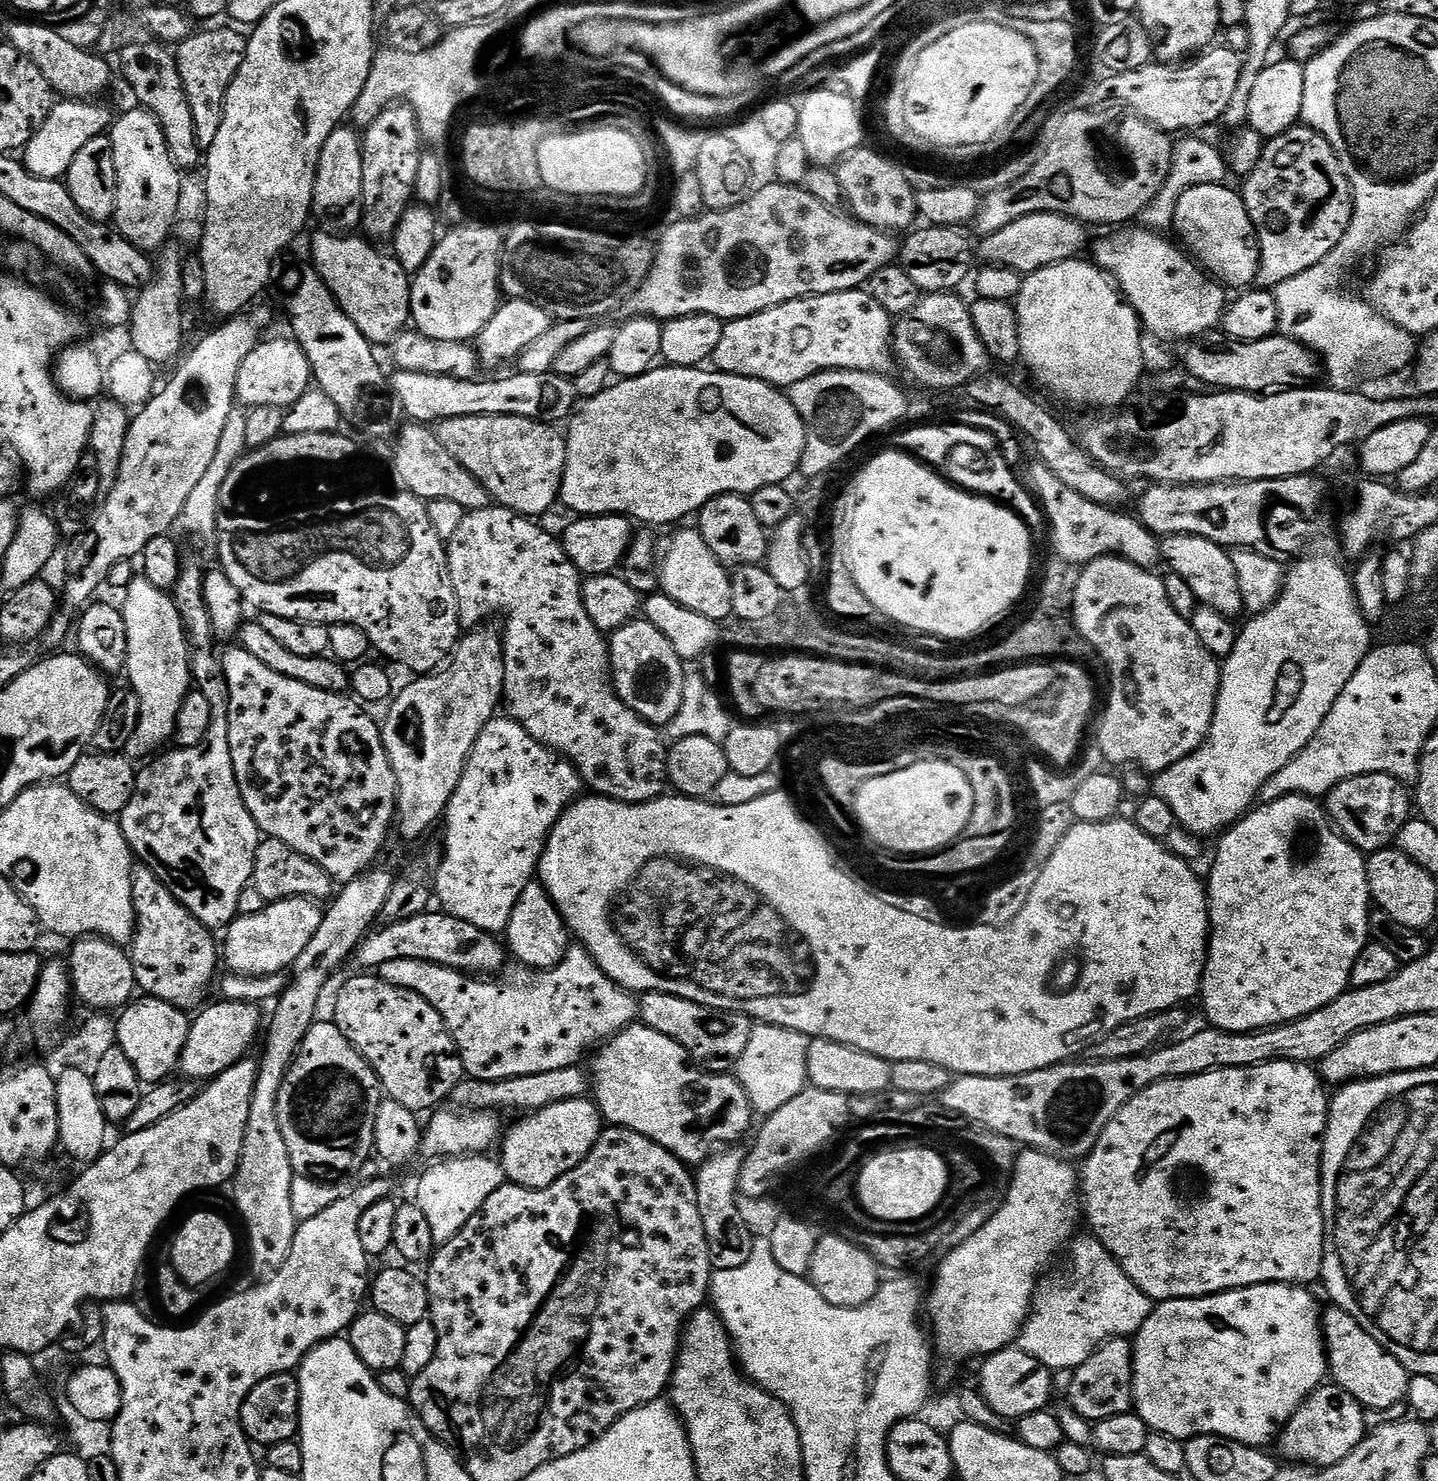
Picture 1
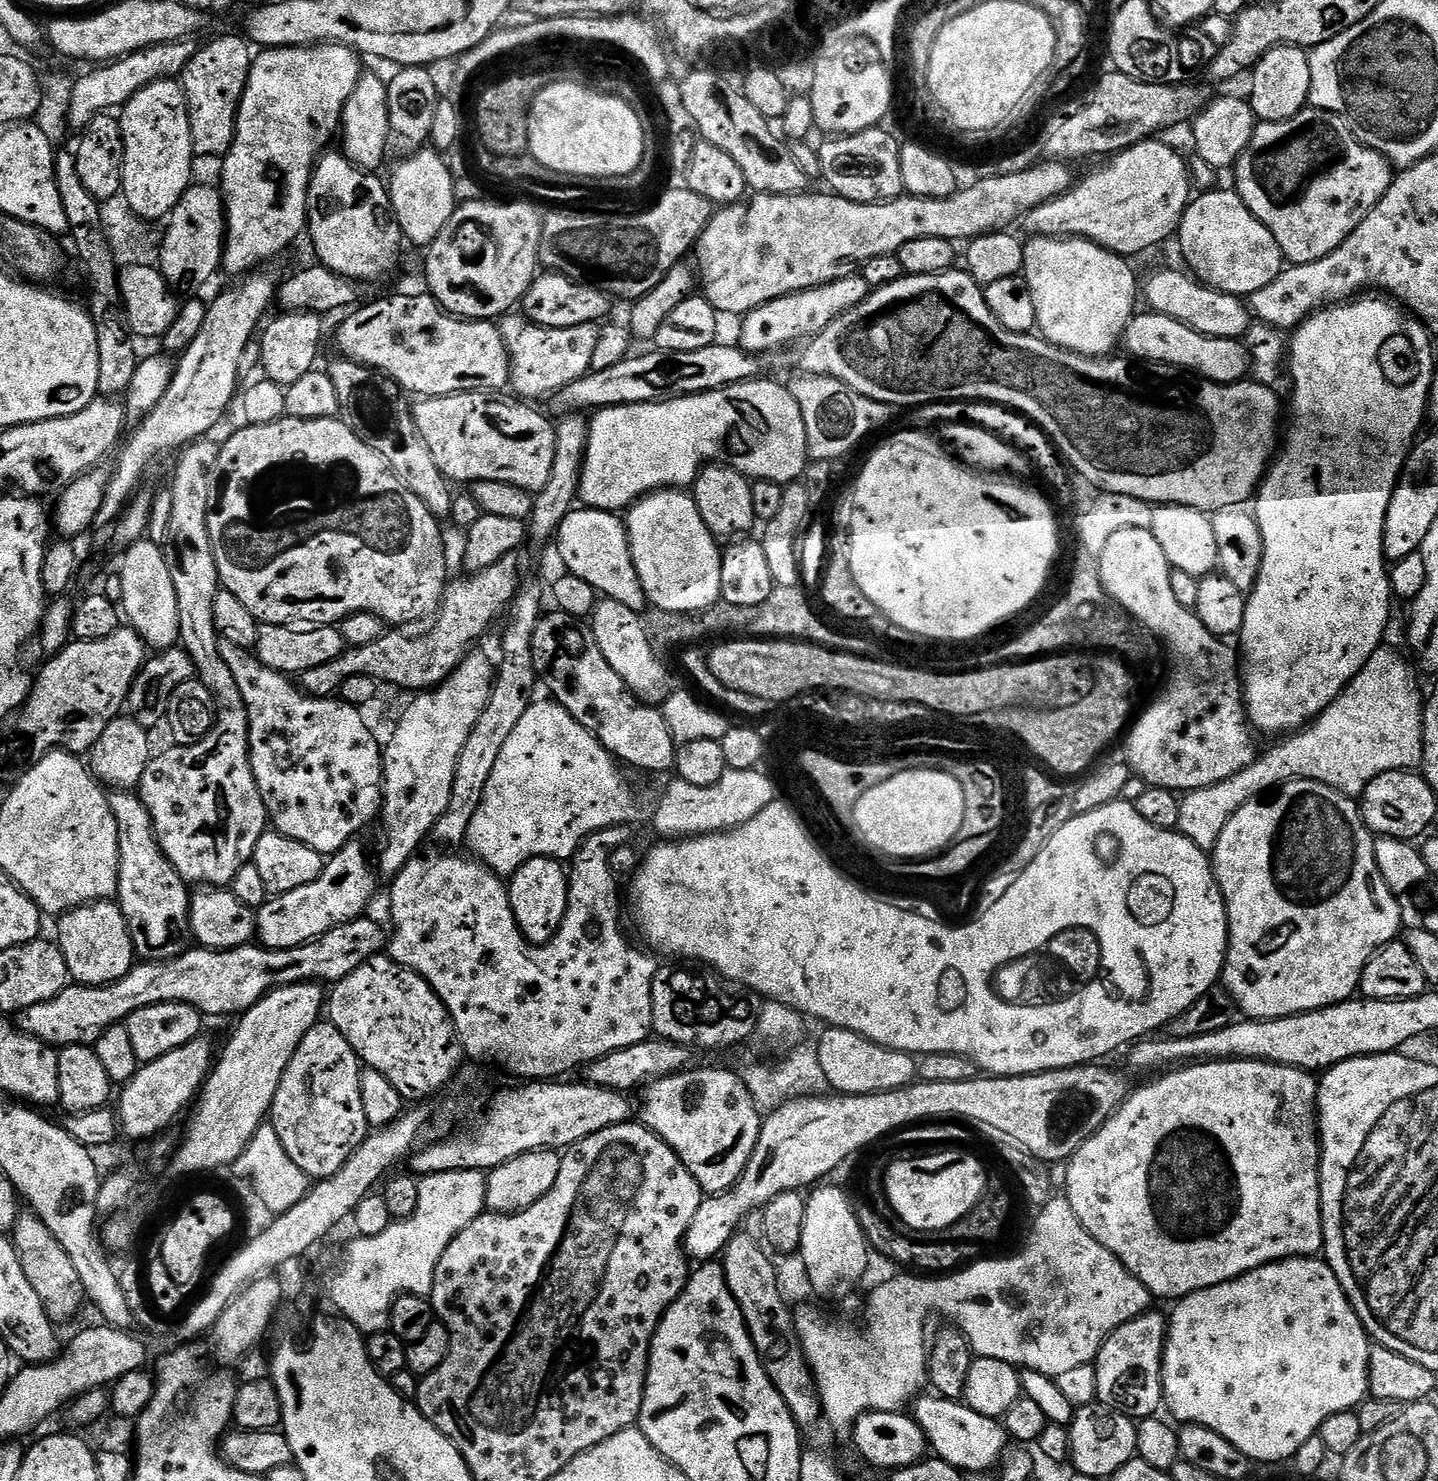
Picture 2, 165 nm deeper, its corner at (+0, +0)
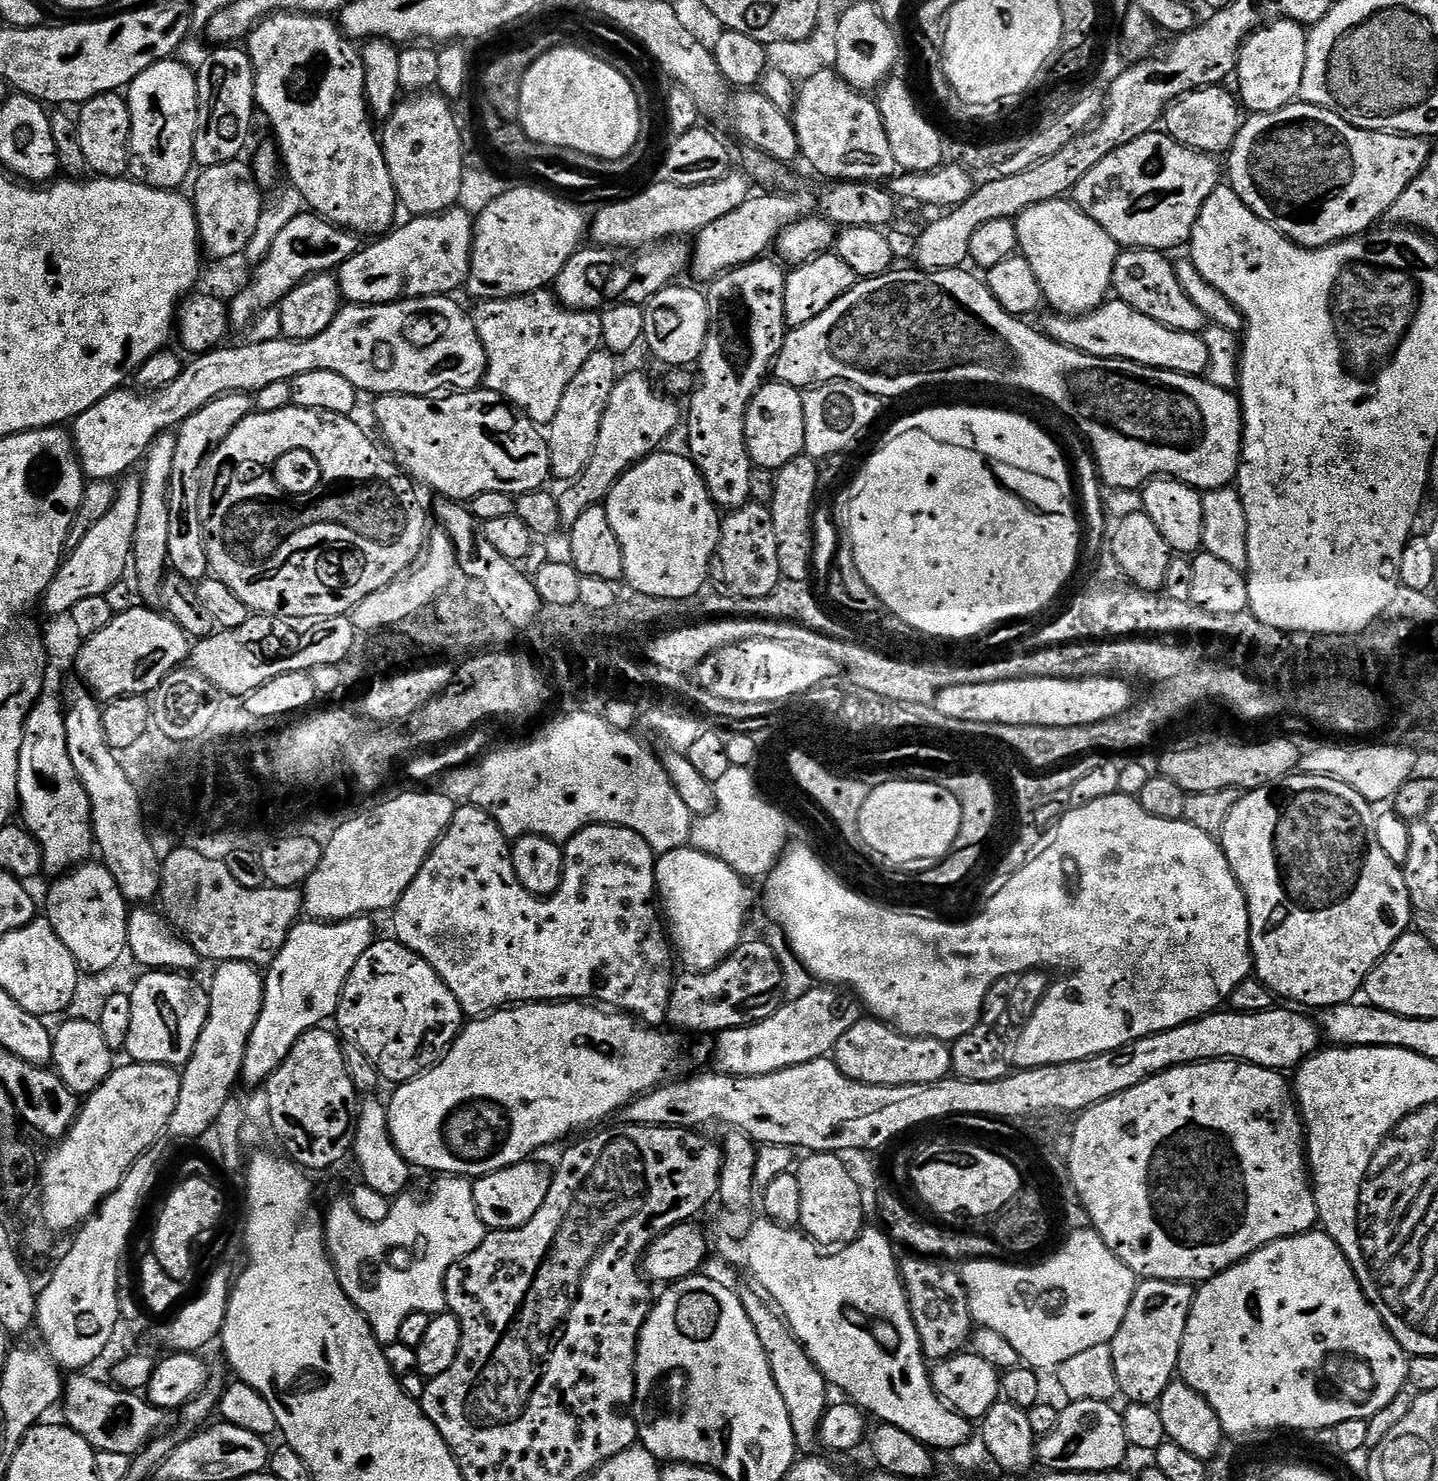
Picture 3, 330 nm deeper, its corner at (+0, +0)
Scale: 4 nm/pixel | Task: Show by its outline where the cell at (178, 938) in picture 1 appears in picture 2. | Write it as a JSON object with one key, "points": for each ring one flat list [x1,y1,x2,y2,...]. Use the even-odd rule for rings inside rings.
{"points":[[116,790,109,795,114,822,118,822,120,873,115,899,128,920,135,955,140,960,169,960,188,951,192,940,189,885,160,848,150,814,132,790]]}

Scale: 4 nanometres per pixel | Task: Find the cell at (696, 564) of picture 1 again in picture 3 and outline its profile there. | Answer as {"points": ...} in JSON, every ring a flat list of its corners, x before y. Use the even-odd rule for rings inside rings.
{"points":[[657,450,625,472,610,490,606,509,610,526,624,555,623,579,632,583,633,593,650,594,654,598,686,598,705,587,708,567,713,567,720,546,721,513,706,490,706,482,687,455]]}

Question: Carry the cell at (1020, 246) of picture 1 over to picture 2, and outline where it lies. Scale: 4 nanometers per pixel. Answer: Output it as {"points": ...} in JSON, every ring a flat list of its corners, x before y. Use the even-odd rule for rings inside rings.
{"points":[[1149,138,1139,140,1101,164,1104,165,1094,169,1089,176,1081,180,1079,177,1063,196,1046,200,1026,213,1022,224,1032,231,1033,237,1089,240,1118,256,1133,258,1177,235,1180,219,1194,192,1187,159,1183,160,1160,138]]}

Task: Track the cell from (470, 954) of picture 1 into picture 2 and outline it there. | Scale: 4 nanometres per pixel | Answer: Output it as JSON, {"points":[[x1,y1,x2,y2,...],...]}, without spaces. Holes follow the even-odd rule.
{"points":[[361,918,340,924,334,930,306,942,302,946,293,948,266,948,259,943,243,944,230,950,214,950,199,946,189,947,188,951,169,960,140,960,133,963,129,972,118,982,113,984,89,984,69,983,54,998,46,1002,38,1002,38,1006,30,1006,26,1010,15,1013,14,1023,20,1031,38,1038,42,1042,52,1045,59,1050,69,1048,71,1044,86,1044,95,1046,98,1038,110,1030,110,1026,123,1024,129,1016,133,1016,138,1010,146,1010,146,1006,158,1006,166,1002,178,1002,189,1004,190,1007,200,1011,201,1017,208,1016,232,1016,239,1017,250,1011,263,996,282,986,291,984,306,984,309,982,335,982,346,978,346,974,354,974,362,962,381,955,385,951,390,939,389,933,384,933,384,928,376,920]]}

